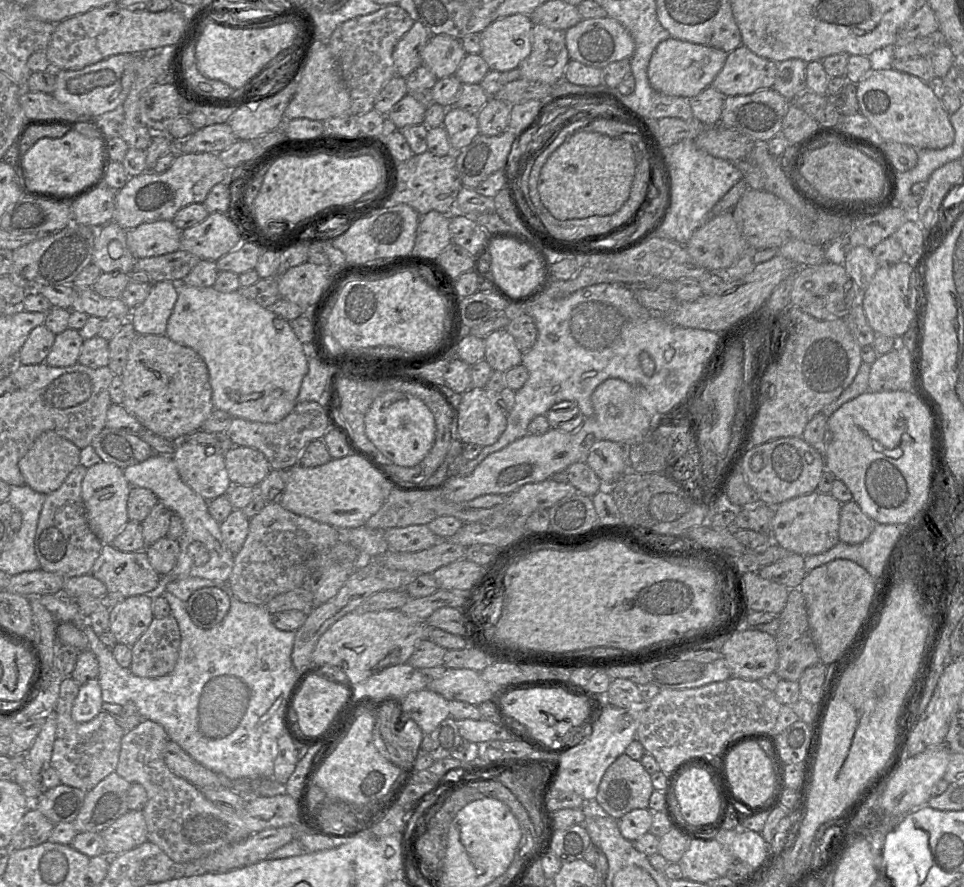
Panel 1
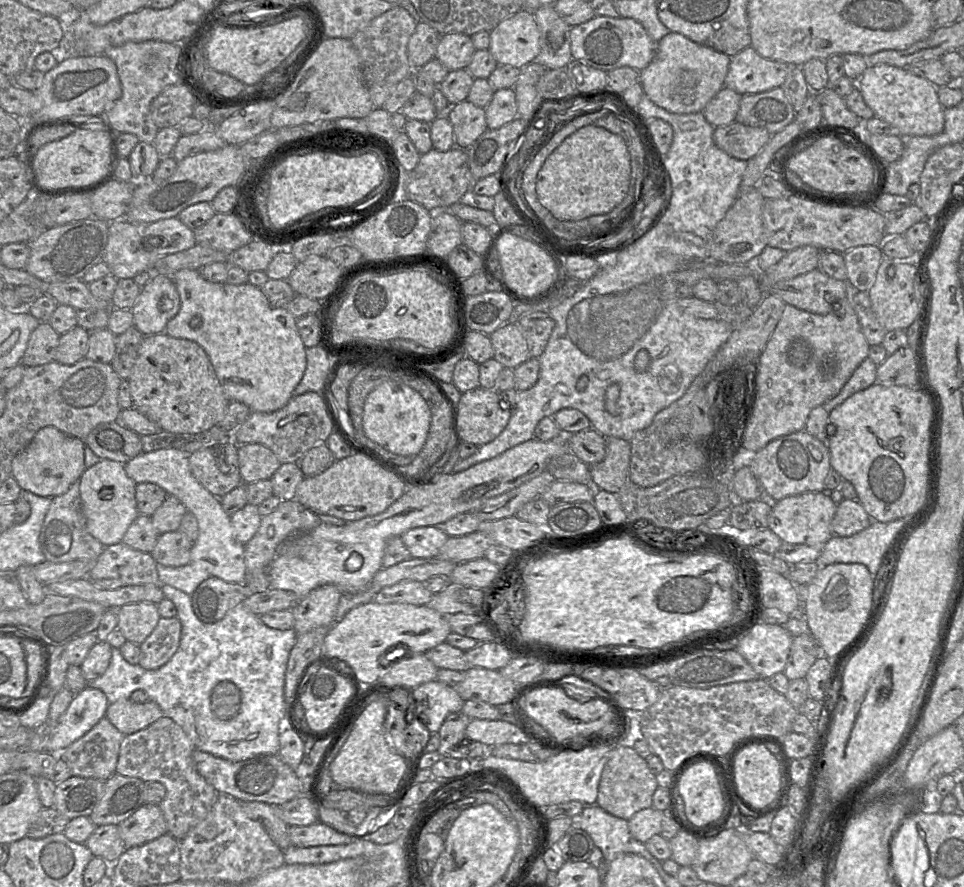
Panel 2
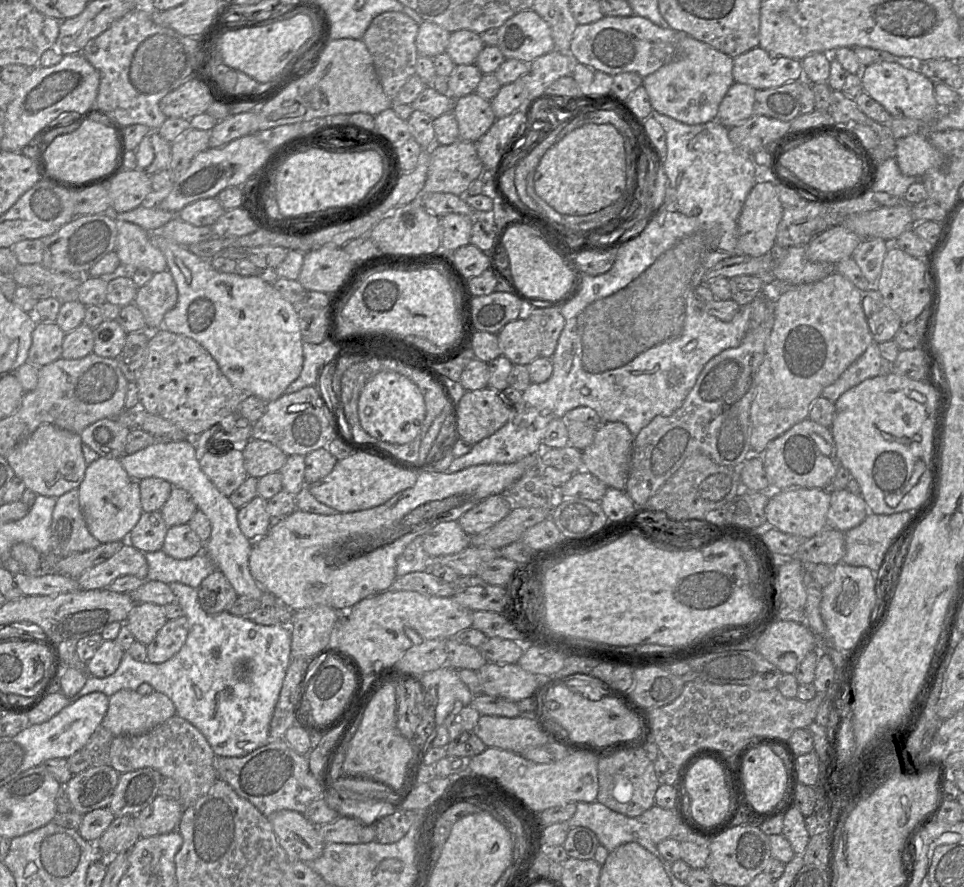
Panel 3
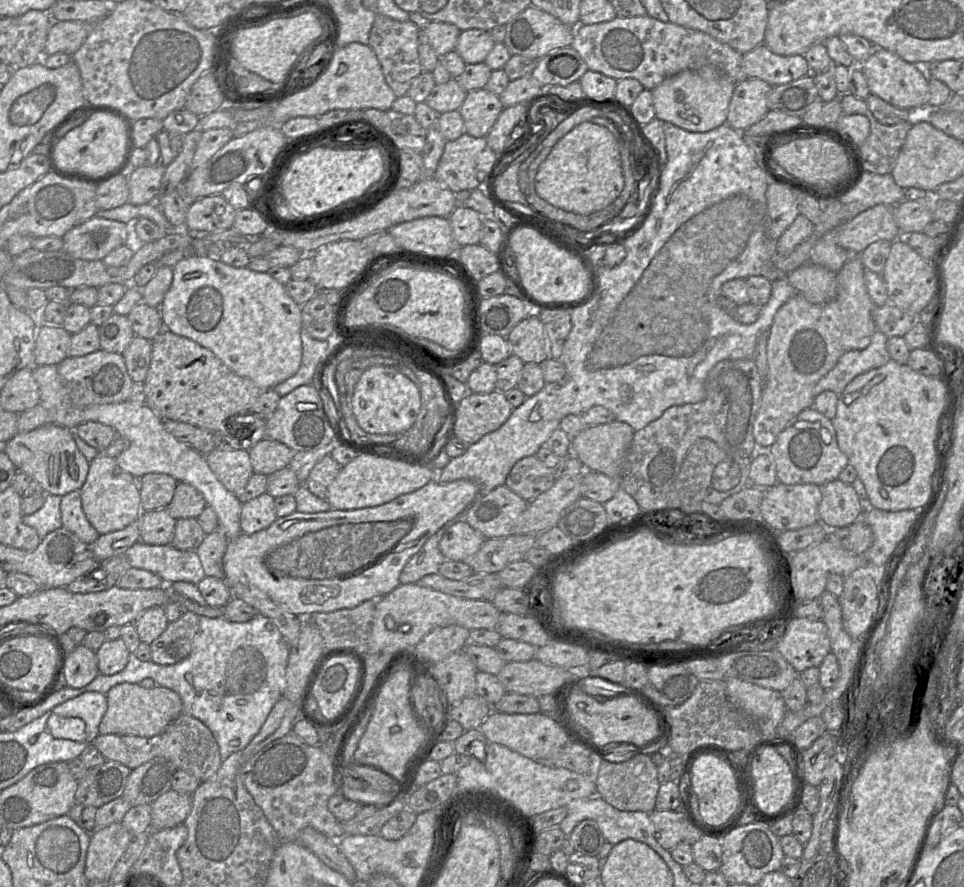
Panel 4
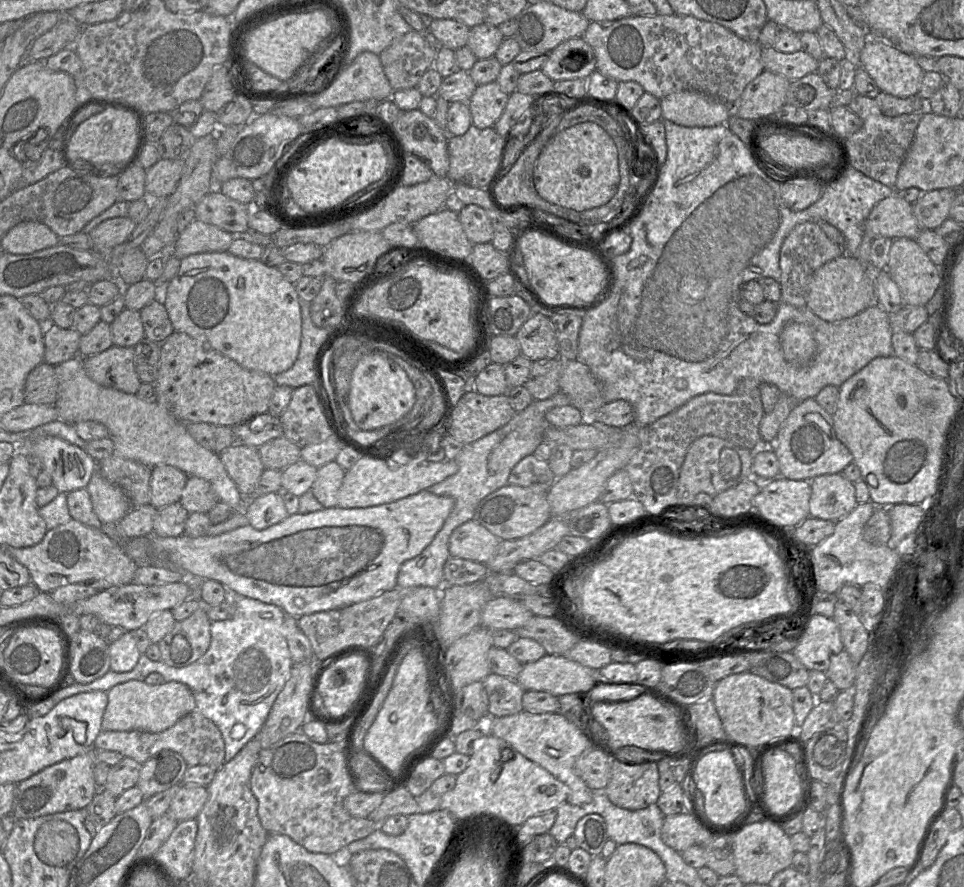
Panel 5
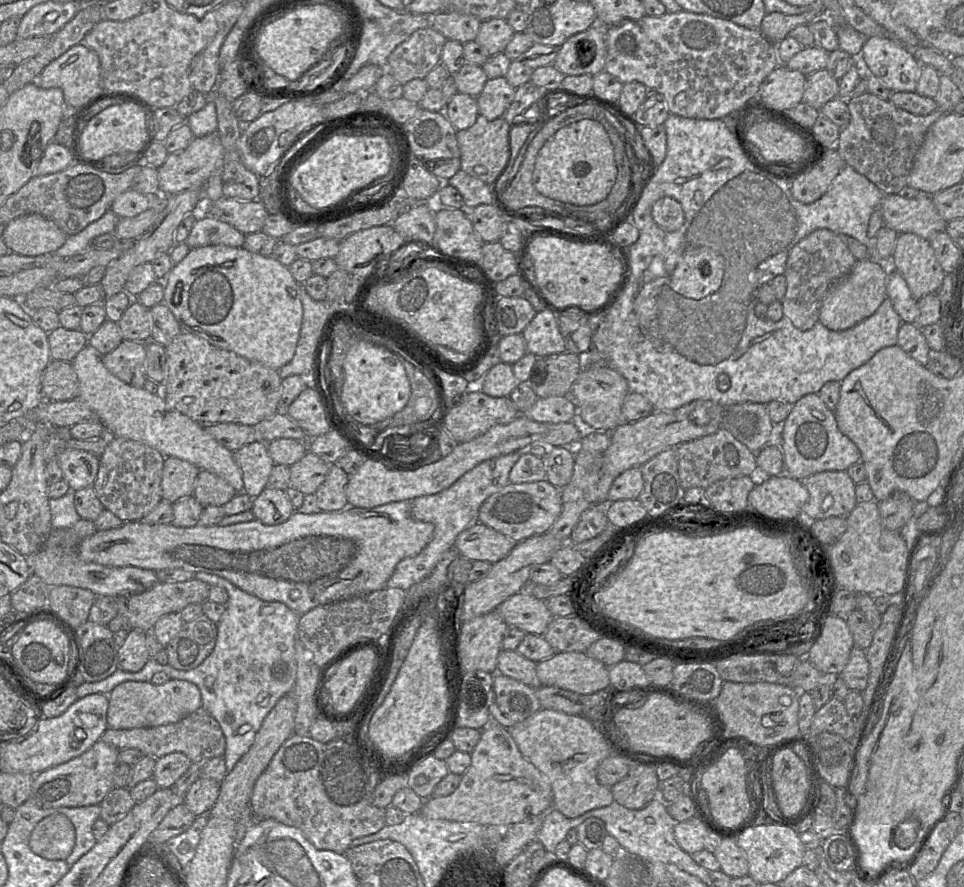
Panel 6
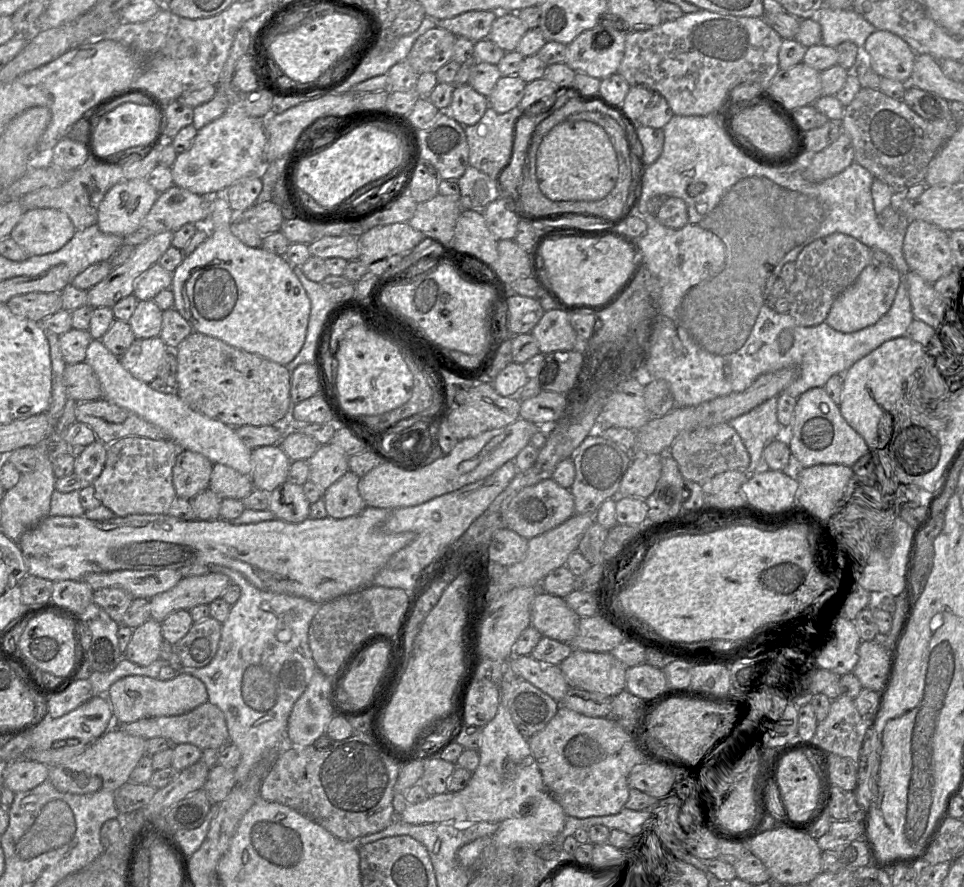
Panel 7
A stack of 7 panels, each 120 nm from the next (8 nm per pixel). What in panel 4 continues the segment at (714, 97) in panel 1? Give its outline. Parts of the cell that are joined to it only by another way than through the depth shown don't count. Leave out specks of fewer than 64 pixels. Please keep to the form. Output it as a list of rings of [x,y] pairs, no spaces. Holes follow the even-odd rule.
[[[747,78],[736,84],[728,108],[727,124],[744,132],[768,112],[768,97],[773,87],[758,78]]]

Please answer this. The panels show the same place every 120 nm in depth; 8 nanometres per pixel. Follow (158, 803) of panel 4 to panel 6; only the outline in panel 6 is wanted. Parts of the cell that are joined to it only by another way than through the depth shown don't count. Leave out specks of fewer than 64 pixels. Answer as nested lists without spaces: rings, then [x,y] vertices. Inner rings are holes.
[[[198,778],[187,790],[183,803],[195,816],[208,813],[220,794],[220,783],[210,778]]]

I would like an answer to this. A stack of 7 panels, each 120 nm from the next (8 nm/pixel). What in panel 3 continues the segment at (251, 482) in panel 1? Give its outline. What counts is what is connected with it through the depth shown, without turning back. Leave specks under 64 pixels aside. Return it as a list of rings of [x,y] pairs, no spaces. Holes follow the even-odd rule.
[[[250,439],[240,447],[248,475],[258,479],[279,472],[288,458],[281,449],[268,441]]]

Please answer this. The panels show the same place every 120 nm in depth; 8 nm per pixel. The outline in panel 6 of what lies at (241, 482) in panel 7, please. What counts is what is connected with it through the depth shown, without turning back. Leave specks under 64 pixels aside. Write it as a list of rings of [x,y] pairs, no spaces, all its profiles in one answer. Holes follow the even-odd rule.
[[[206,470],[199,472],[193,491],[193,496],[204,507],[223,506],[236,494],[226,480]]]

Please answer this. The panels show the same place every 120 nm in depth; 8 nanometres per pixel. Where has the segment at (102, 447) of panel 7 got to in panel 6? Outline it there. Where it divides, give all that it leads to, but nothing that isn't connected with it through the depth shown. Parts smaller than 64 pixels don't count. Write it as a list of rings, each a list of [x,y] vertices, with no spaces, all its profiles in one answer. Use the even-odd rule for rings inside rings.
[[[62,448],[57,455],[63,479],[73,491],[93,487],[99,470],[99,457],[86,451]]]

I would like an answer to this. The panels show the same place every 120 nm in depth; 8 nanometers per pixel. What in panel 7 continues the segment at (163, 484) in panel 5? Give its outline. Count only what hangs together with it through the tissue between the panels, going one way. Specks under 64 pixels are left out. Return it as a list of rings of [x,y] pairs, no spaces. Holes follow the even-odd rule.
[[[180,450],[172,471],[172,481],[176,495],[190,499],[209,489],[214,463],[204,455]]]

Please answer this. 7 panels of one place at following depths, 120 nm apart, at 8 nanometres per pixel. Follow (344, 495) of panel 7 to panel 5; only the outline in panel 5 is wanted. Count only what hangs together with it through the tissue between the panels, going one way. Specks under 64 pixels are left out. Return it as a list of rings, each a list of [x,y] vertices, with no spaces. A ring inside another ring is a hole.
[[[331,461],[318,468],[317,478],[311,491],[324,508],[338,506],[338,492],[342,485],[345,470]]]

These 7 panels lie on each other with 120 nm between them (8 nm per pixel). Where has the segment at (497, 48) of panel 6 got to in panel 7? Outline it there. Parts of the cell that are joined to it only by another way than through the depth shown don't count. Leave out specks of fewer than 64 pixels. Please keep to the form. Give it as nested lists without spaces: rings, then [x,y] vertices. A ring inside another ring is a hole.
[[[499,12],[487,38],[505,52],[512,52],[527,31],[527,26],[516,12]]]

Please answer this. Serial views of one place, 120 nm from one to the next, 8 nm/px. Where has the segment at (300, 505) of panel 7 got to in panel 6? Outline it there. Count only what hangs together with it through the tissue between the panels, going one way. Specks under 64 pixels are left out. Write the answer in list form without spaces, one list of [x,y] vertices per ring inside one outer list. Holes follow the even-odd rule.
[[[266,487],[253,499],[251,511],[263,524],[277,525],[288,520],[295,508],[285,490]]]

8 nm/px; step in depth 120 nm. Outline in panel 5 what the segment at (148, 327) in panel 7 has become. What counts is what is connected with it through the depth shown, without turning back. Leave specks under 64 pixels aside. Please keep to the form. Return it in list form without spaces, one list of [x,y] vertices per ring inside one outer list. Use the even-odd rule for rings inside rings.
[[[124,308],[110,328],[115,346],[134,348],[145,337],[140,312],[136,310]]]

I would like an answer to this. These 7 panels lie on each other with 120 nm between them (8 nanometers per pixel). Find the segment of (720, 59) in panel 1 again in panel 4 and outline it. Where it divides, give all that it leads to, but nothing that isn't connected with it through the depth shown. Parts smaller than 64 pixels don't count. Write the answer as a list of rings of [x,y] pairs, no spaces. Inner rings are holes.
[[[717,68],[683,70],[664,79],[651,90],[655,117],[690,132],[708,132],[727,124],[735,84]]]

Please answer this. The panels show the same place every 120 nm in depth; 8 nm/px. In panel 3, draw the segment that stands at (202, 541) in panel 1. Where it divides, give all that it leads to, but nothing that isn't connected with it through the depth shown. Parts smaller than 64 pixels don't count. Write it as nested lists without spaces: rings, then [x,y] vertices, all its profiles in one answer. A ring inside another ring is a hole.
[[[193,440],[164,442],[159,441],[133,454],[123,455],[119,461],[127,474],[134,480],[140,481],[148,477],[162,478],[173,487],[187,491],[193,498],[199,511],[202,511],[211,522],[211,535],[204,544],[203,552],[229,580],[238,596],[247,596],[261,601],[262,606],[274,607],[278,613],[278,623],[289,626],[292,610],[282,605],[266,588],[259,585],[252,576],[249,568],[249,556],[253,541],[241,531],[238,523],[238,510],[229,497],[222,494],[202,471],[199,464],[199,451]]]

